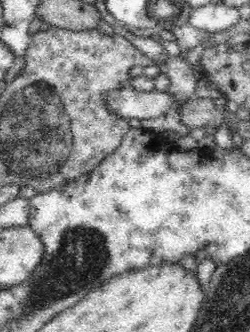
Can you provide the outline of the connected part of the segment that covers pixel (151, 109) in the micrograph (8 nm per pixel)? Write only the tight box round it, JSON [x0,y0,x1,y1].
[104,87,176,120]

